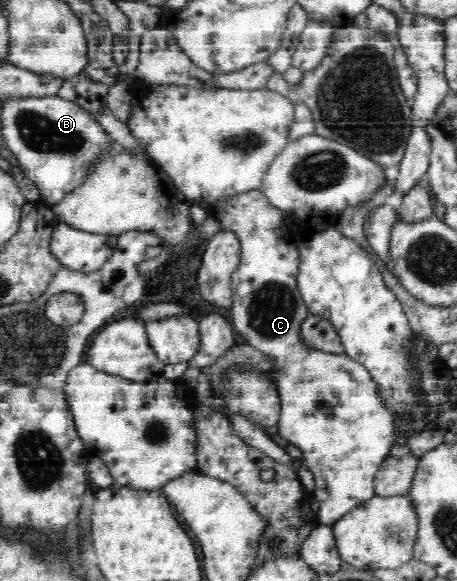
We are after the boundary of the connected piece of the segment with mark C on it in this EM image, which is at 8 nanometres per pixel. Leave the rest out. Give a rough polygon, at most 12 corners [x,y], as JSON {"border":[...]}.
{"border":[[260,191],[207,210],[241,243],[231,325],[272,362],[278,440],[320,524],[376,497],[399,423],[312,348],[298,249]]}

